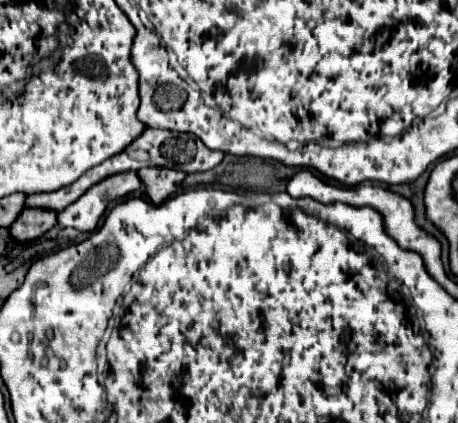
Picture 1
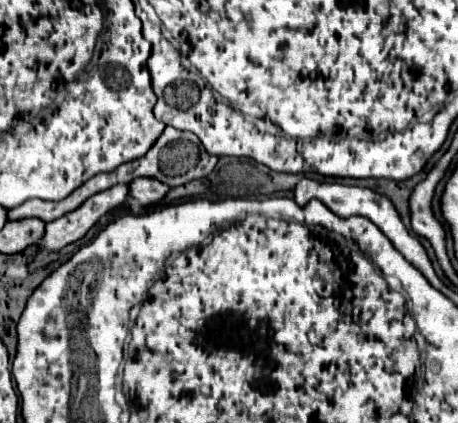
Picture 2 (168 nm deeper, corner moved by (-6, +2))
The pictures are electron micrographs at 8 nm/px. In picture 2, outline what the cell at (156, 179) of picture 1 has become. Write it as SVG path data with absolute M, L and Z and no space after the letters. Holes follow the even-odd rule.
M136 178L134 182L130 182L130 198L136 198L142 206L150 206L150 204L158 204L164 194L170 190L166 184L154 180L154 178Z

